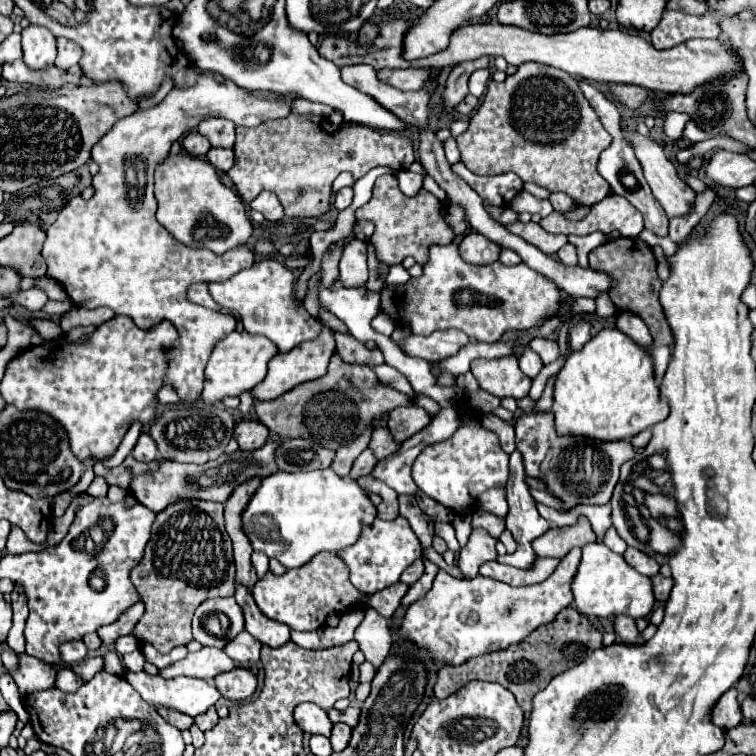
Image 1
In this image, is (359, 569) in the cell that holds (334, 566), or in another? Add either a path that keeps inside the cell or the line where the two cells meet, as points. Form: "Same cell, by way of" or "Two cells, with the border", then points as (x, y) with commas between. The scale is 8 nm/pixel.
Two cells, with the border (338, 554), (348, 566), (350, 581), (358, 591), (374, 594), (399, 582)

